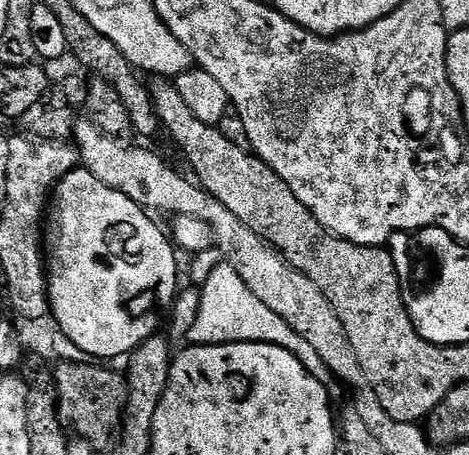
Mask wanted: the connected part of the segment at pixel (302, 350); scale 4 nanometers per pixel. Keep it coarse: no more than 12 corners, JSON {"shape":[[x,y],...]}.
{"shape":[[235,267],[204,278],[189,345],[240,341],[291,351],[327,387],[303,335],[255,299]]}

